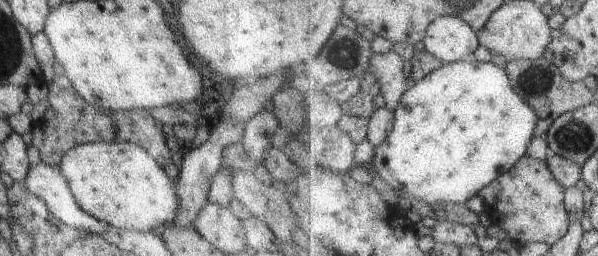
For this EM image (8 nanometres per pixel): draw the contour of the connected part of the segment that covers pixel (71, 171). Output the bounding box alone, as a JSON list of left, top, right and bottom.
[58,140,179,232]

